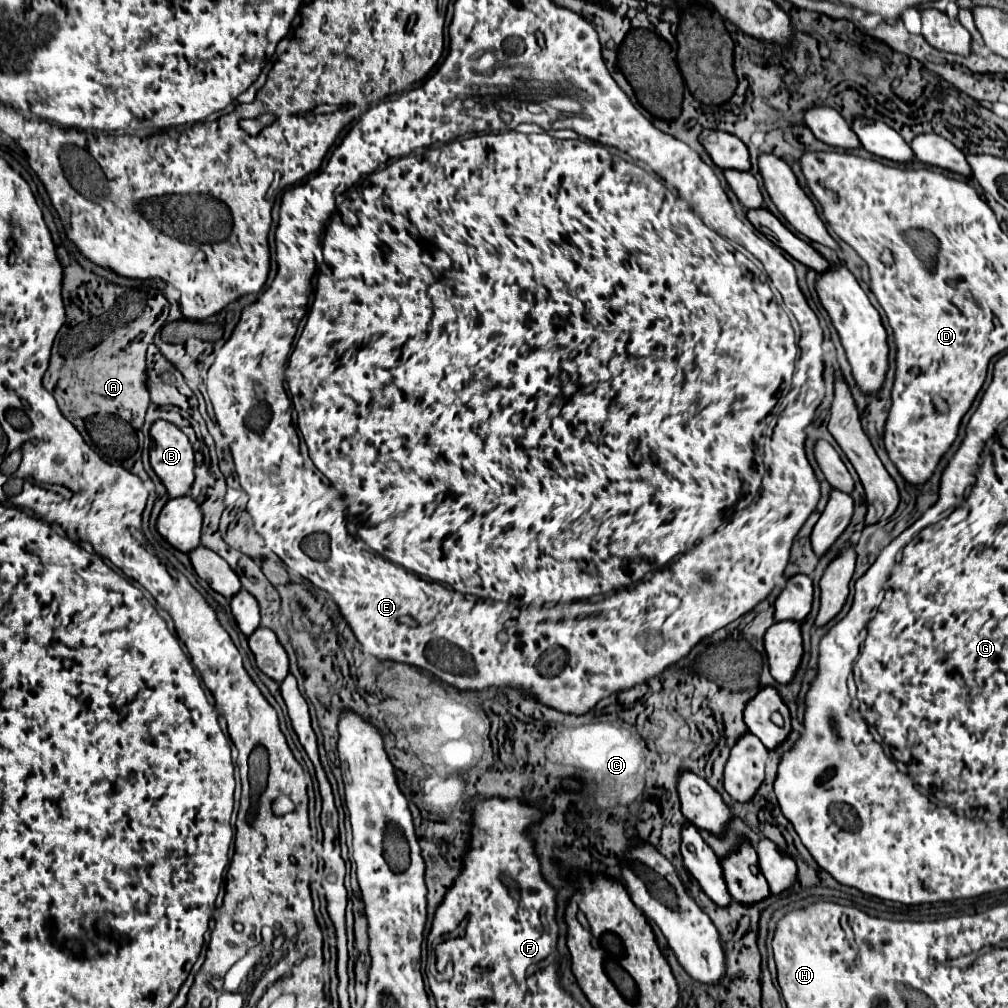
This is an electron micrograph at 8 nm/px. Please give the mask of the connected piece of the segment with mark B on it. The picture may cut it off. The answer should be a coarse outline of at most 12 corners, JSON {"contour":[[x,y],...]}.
{"contour":[[171,422],[151,426],[151,468],[169,498],[193,484],[193,446]]}

